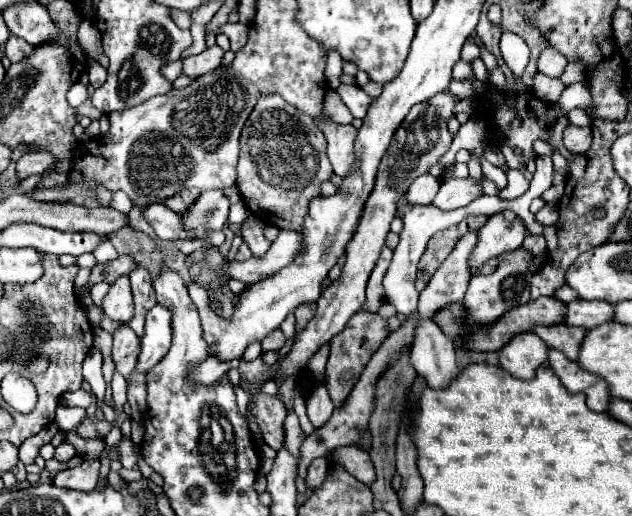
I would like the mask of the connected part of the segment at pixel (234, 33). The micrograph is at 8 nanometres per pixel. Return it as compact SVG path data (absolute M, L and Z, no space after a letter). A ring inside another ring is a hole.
M241 22L237 24L225 24L223 30L219 30L221 34L227 34L229 40L231 40L231 52L239 52L245 44L247 44L247 38L249 38L249 28Z

